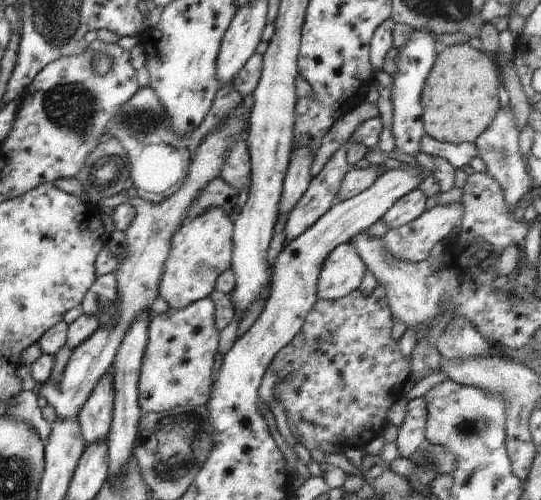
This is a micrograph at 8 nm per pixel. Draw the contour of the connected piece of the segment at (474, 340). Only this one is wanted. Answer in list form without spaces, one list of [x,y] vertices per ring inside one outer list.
[[[455,316],[449,320],[445,330],[439,335],[436,347],[443,358],[456,360],[457,358],[483,356],[491,344],[471,322]]]

